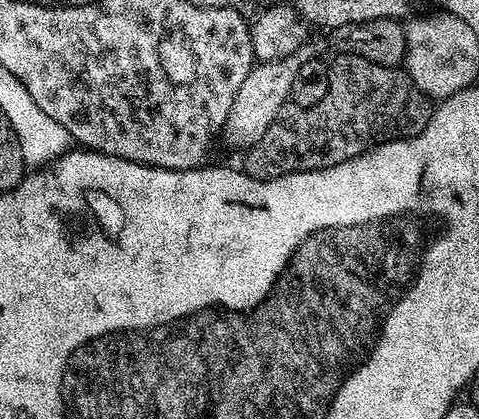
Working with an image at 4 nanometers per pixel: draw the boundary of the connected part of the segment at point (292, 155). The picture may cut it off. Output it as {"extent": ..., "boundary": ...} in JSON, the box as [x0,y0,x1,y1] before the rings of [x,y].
{"extent":[242,53,433,182],"boundary":[[[337,53],[335,57],[336,59],[331,59],[328,68],[330,88],[326,92],[326,96],[322,96],[322,100],[313,106],[297,106],[295,104],[285,106],[274,120],[274,124],[270,124],[270,128],[266,128],[262,140],[247,147],[245,154],[248,155],[244,158],[244,166],[242,165],[243,173],[248,174],[254,180],[269,182],[287,174],[325,170],[351,158],[357,158],[358,155],[371,150],[373,146],[379,146],[381,142],[413,138],[415,134],[426,128],[426,124],[432,118],[433,103],[427,94],[423,94],[408,79],[408,75],[403,69],[373,62],[368,63],[366,60],[362,60],[362,56]]]}

